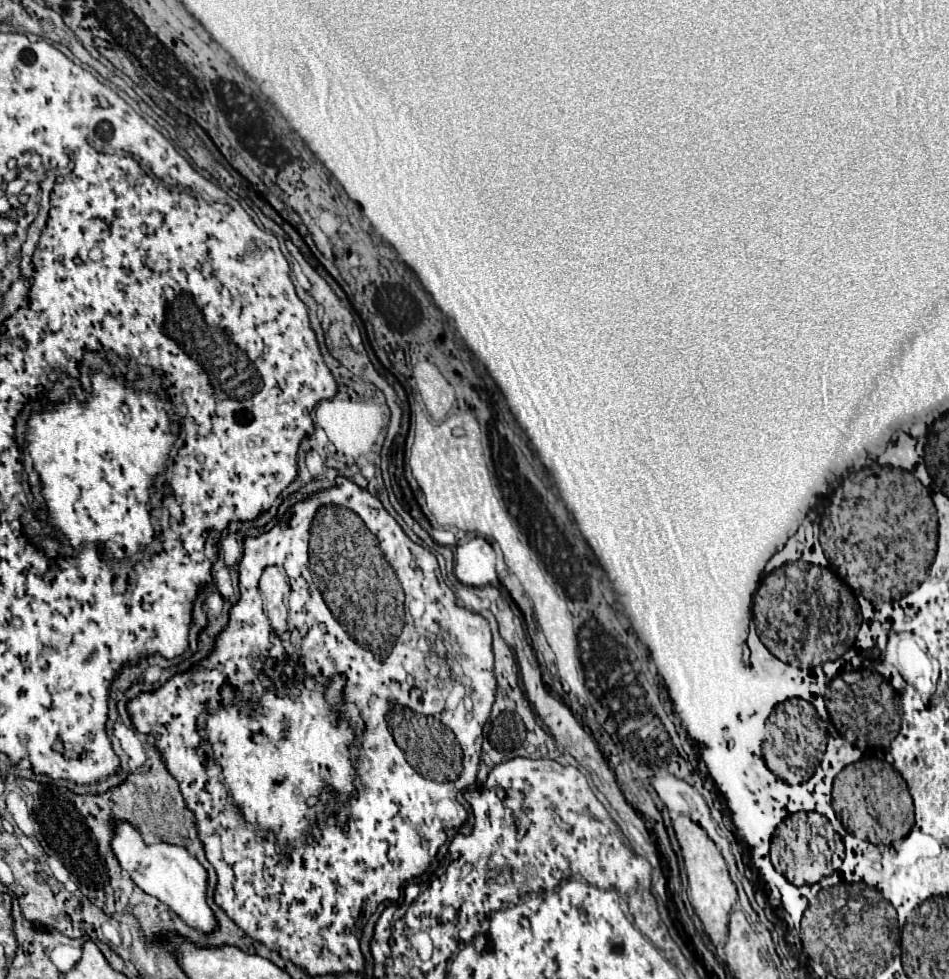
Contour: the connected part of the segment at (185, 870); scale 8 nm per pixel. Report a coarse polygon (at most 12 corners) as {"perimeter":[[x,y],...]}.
{"perimeter":[[131,823],[111,847],[137,887],[211,935],[207,871],[185,847],[147,847]]}

